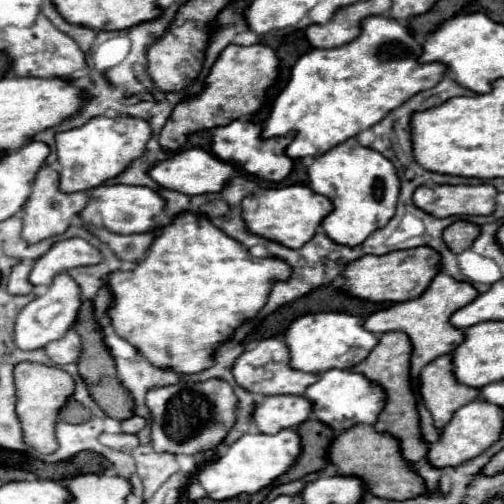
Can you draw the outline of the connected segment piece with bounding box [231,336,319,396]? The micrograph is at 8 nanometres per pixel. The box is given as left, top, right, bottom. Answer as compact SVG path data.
M279 336L254 340L247 344L245 351L233 364L233 378L235 382L245 388L247 392L253 394L267 394L267 396L275 396L275 394L301 394L307 386L311 386L311 382L315 382L315 378L319 378L319 374L307 374L307 372L299 372L293 370L287 362L287 346L283 340L279 340Z

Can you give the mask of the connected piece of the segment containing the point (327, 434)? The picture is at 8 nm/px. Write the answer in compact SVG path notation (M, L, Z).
M309 418L307 422L299 424L295 432L301 438L301 454L297 462L283 476L279 476L273 484L285 484L285 482L299 480L327 466L327 462L323 462L323 450L327 450L327 442L331 442L333 430L323 426L321 422L315 422L315 418Z

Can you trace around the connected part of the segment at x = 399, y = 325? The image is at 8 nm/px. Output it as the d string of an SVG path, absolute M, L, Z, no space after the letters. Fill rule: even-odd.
M439 272L429 288L415 300L409 300L409 302L401 302L401 304L393 304L389 308L383 308L383 310L377 310L375 314L371 314L367 320L365 320L365 328L371 330L373 334L383 334L383 332L389 332L389 330L399 330L399 332L405 332L411 340L411 360L409 360L409 374L411 376L419 376L419 370L443 356L443 354L451 354L451 350L455 350L455 346L459 346L459 342L463 342L463 334L461 330L453 328L449 324L449 318L455 310L463 308L465 304L473 302L477 296L477 290L469 284L469 282L457 282L453 280L449 274L443 274Z

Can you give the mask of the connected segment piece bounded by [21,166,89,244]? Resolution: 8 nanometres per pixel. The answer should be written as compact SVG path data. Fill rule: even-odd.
M41 166L35 176L35 182L33 182L33 192L23 206L21 238L35 244L43 238L63 234L71 226L71 218L77 216L79 210L83 210L83 206L87 206L87 198L89 198L87 192L71 192L71 194L61 192L59 190L59 174L49 166Z

